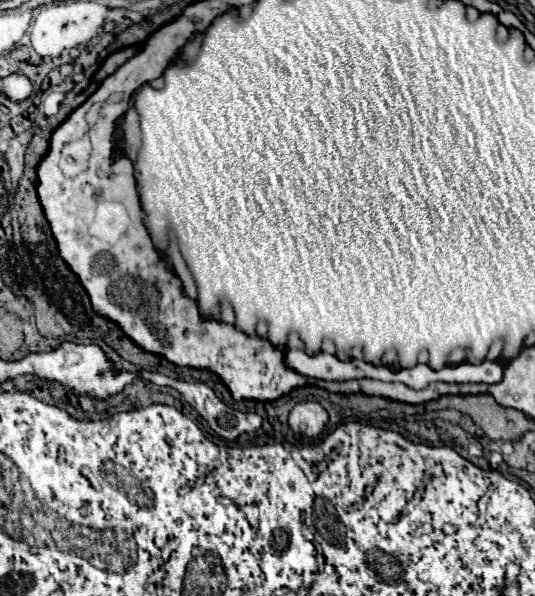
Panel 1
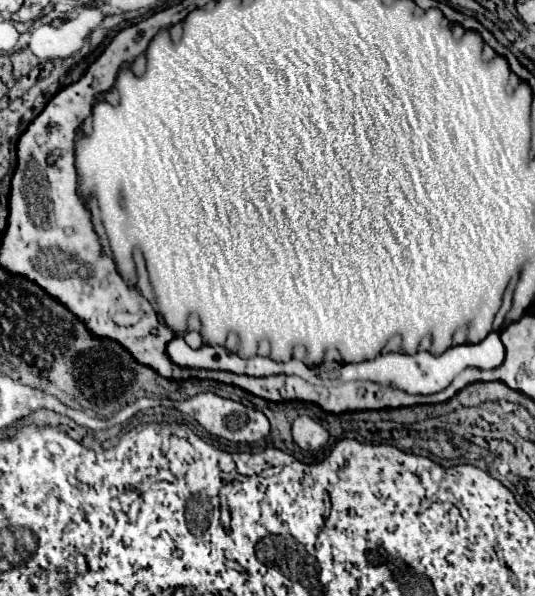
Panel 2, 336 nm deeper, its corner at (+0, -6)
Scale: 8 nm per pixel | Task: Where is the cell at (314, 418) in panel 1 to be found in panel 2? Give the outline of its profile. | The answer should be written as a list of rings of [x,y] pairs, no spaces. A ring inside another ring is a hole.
[[[299,416],[293,422],[293,440],[299,448],[313,452],[321,450],[327,444],[329,432],[309,416]]]

